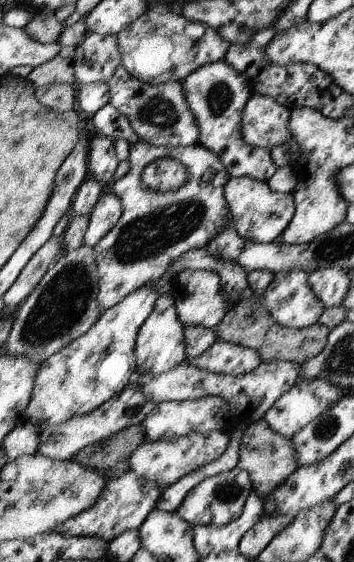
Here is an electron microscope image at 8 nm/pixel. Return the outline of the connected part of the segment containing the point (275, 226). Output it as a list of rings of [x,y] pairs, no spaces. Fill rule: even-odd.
[[[250,177],[231,178],[224,187],[224,196],[234,217],[237,233],[245,240],[269,243],[279,238],[295,216],[295,198],[292,192],[273,191],[266,181]]]

